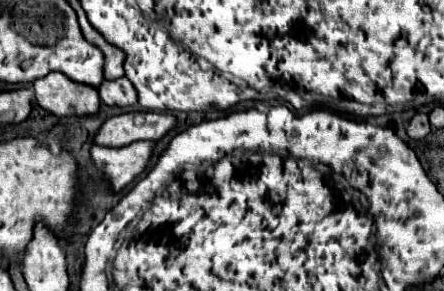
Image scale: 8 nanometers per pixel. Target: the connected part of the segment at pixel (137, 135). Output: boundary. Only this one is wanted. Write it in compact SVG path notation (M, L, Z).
M130 111L110 117L94 141L108 147L124 147L134 141L158 141L176 127L178 119L170 113L152 111Z

